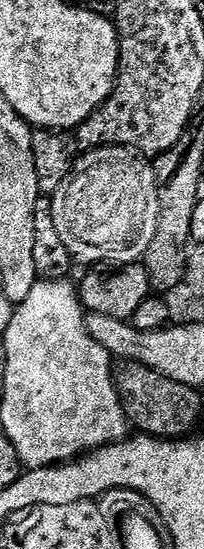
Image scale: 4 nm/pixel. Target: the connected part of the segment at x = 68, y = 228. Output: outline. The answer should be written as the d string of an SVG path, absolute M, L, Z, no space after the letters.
M91 148L75 159L74 171L64 186L52 193L50 200L56 231L71 261L78 263L79 260L86 264L82 266L136 264L145 257L148 245L156 234L156 222L160 218L160 176L158 180L149 163L153 164L143 153L135 152L133 148Z

